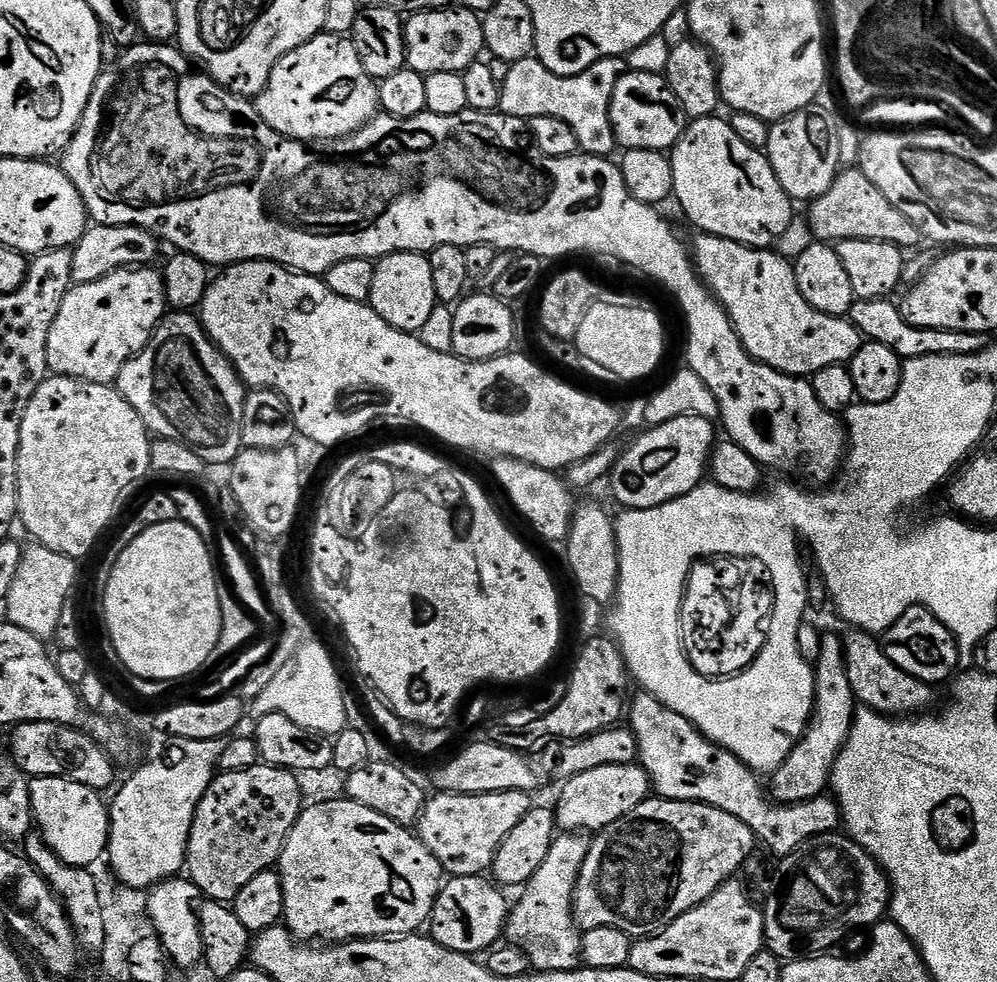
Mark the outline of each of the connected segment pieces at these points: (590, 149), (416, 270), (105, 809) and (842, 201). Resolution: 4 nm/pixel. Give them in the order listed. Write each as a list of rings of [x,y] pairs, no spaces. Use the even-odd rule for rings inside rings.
[[[618,56],[594,62],[594,66],[577,76],[554,74],[535,58],[520,60],[509,67],[506,82],[500,85],[499,111],[529,122],[543,116],[558,118],[574,130],[581,153],[608,158],[618,148],[610,118],[610,102],[614,98],[614,86],[618,86],[621,76],[627,71],[627,59]]]
[[[395,252],[381,256],[375,261],[374,286],[370,290],[372,308],[403,332],[419,334],[422,325],[430,318],[430,313],[438,307],[434,294],[434,281],[430,275],[430,262],[427,255],[419,252]]]
[[[37,776],[31,781],[32,818],[45,842],[66,862],[75,868],[91,869],[108,851],[109,805],[101,793],[90,786],[70,782],[66,778]]]
[[[859,167],[847,168],[837,175],[826,194],[807,205],[806,219],[812,227],[813,237],[820,242],[869,240],[890,242],[902,250],[915,249],[915,244],[922,240],[918,226],[914,226],[914,222],[910,222],[902,210],[895,208],[890,198],[886,198],[886,194],[882,194],[882,190],[878,190],[878,186],[874,186],[874,182],[870,182],[870,178],[866,178]]]

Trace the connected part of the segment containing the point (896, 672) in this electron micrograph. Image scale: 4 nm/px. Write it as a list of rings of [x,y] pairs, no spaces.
[[[848,630],[848,633],[843,633],[842,639],[846,676],[850,678],[852,693],[863,707],[869,708],[871,712],[897,718],[924,714],[931,709],[928,707],[935,702],[937,689],[894,666],[894,662],[890,662],[890,658],[884,653],[883,643],[873,633]]]

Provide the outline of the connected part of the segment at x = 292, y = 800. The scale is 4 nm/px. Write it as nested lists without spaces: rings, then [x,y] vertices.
[[[263,762],[250,770],[220,772],[215,777],[194,814],[186,863],[187,879],[200,887],[207,899],[221,902],[235,900],[238,890],[242,890],[250,878],[269,871],[279,861],[286,838],[306,807],[306,799],[300,793],[300,784],[296,780],[299,780],[297,773],[288,772],[285,768],[271,768]]]

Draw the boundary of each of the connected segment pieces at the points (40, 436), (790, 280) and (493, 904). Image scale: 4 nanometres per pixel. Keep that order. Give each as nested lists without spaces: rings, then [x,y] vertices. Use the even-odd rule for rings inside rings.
[[[49,375],[38,386],[22,418],[18,446],[19,523],[33,536],[35,543],[80,562],[92,552],[96,539],[116,516],[116,507],[127,488],[152,472],[150,454],[153,437],[138,418],[134,406],[126,402],[115,387],[75,380],[69,376]]]
[[[699,233],[690,244],[697,275],[726,309],[739,340],[754,360],[788,376],[811,377],[826,366],[849,363],[864,343],[845,317],[814,310],[798,290],[795,265],[773,249],[756,249]]]
[[[484,874],[479,876],[451,877],[441,887],[432,907],[432,915],[430,917],[431,939],[438,941],[446,950],[454,950],[462,953],[464,956],[475,957],[477,954],[480,954],[476,952],[485,951],[484,953],[487,953],[497,943],[495,940],[499,936],[501,939],[506,932],[510,900],[507,900],[503,894],[505,895]]]

